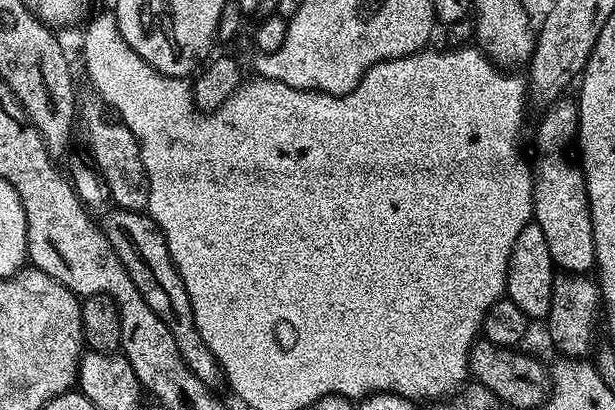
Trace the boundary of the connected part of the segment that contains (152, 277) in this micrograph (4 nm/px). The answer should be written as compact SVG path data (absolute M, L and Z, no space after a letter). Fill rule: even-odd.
M114 209L105 218L104 230L116 257L120 257L128 277L132 277L144 301L148 301L152 313L156 313L156 317L160 317L160 321L168 325L168 333L172 333L176 349L180 349L180 357L184 357L188 369L192 369L192 373L196 373L200 381L217 384L217 379L220 379L219 365L196 329L196 317L192 301L188 297L188 289L184 289L184 281L168 253L168 245L161 229L155 225L149 214Z

